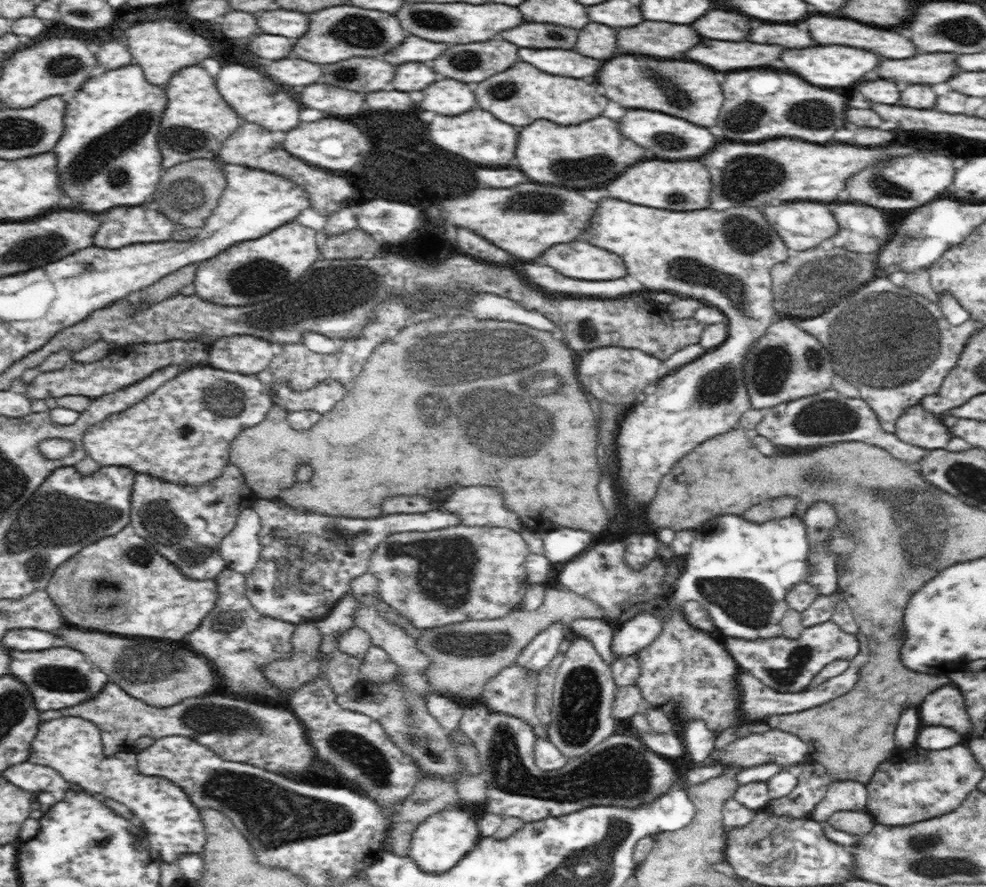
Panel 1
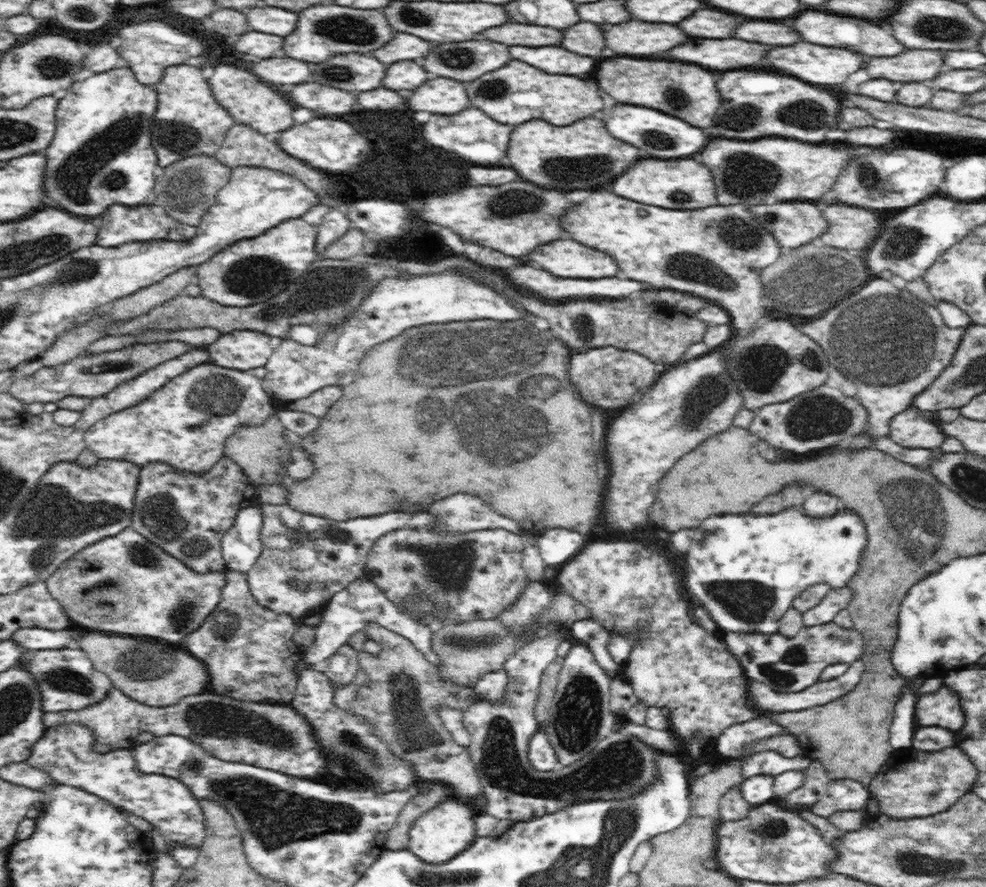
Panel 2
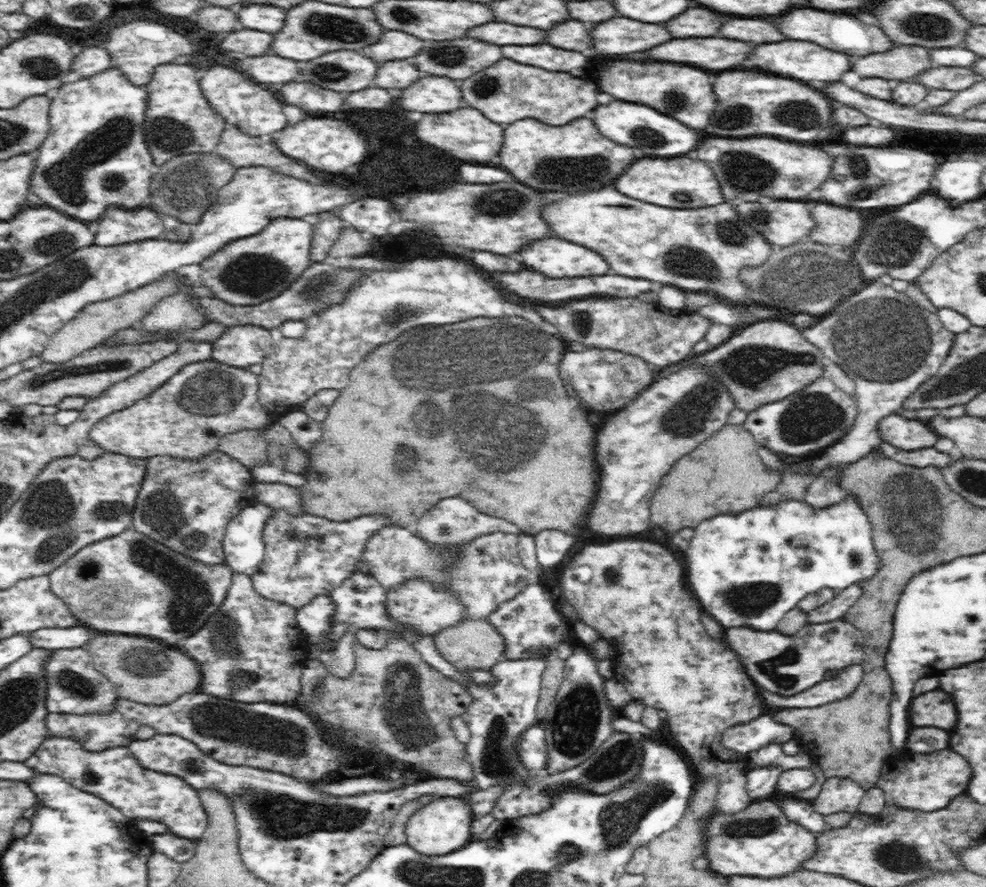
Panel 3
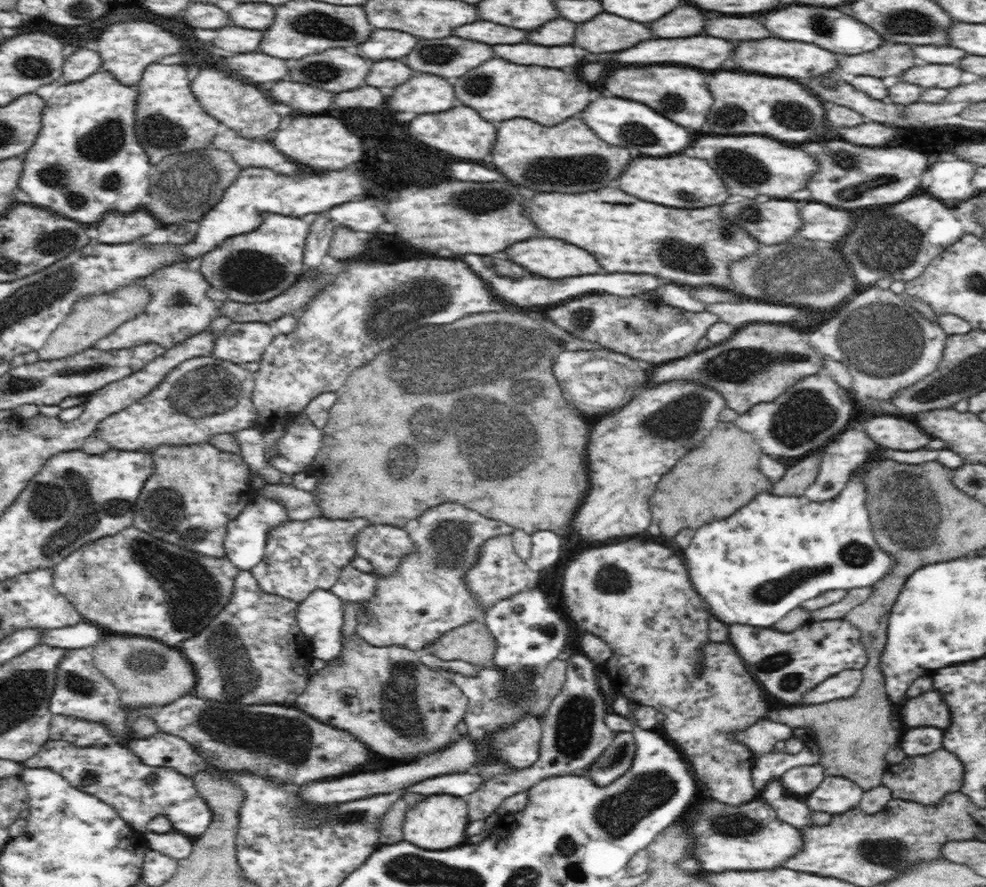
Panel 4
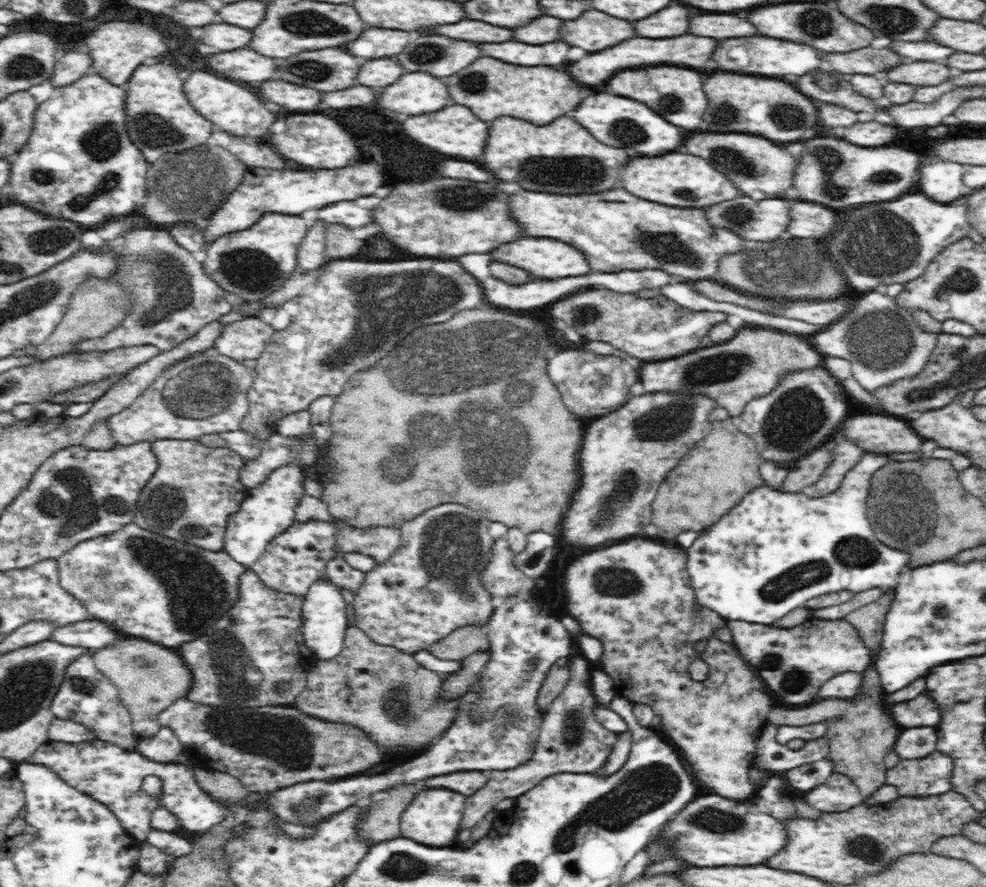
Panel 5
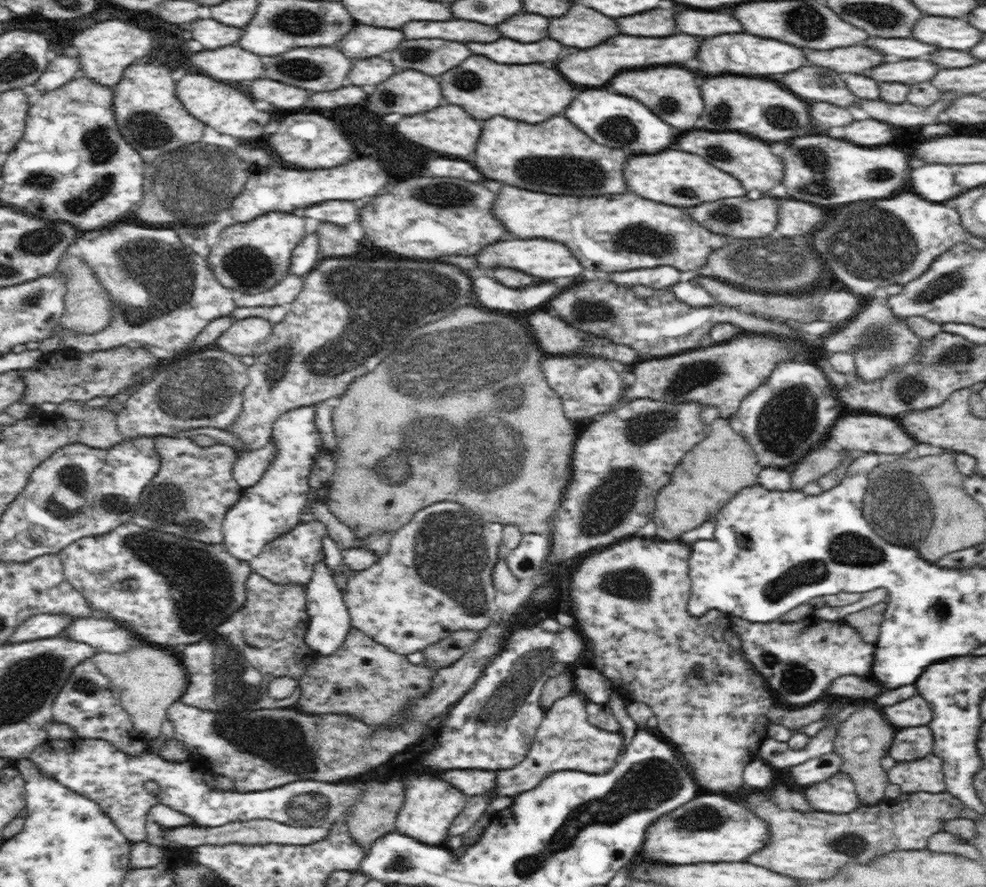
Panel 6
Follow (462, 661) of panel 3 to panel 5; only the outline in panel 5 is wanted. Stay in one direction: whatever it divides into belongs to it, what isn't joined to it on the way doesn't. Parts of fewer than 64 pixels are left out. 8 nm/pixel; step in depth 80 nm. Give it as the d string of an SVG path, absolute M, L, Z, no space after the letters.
M464 626L432 644L427 651L439 660L462 661L476 652L491 649L489 638L482 627Z

